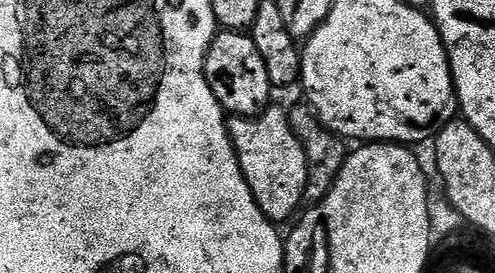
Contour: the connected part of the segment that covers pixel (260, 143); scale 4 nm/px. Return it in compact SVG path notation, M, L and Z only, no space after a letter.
M271 106L259 116L230 116L228 131L240 170L262 213L278 226L282 226L285 220L293 221L303 207L308 162L304 146L300 146L300 138L296 138L290 125L287 109Z

